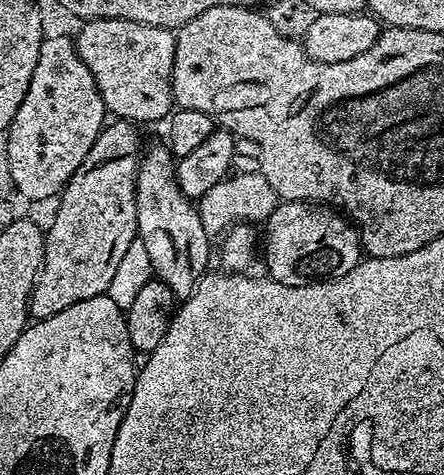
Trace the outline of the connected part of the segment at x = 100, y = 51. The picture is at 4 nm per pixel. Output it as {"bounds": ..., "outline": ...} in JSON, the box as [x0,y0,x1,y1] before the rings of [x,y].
{"bounds":[74,19,140,125],"outline":[[[90,19],[74,35],[74,42],[86,69],[94,73],[105,108],[115,118],[140,125],[140,27],[136,27],[137,23],[125,19]]]}

